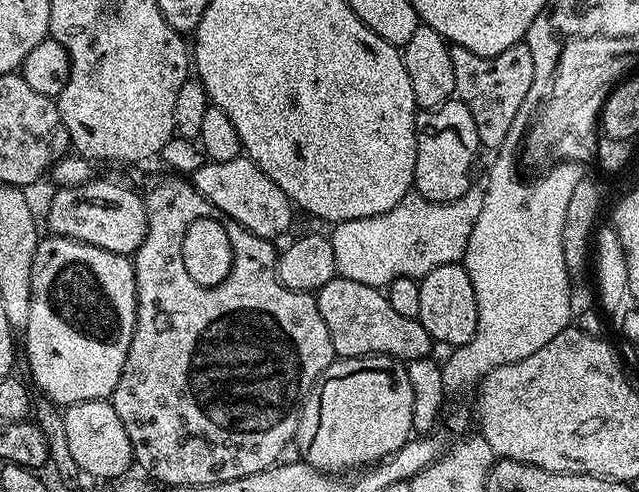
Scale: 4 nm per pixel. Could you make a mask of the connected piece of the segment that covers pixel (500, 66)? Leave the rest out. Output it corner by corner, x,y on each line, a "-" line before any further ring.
526,42
515,43
497,57
481,57
469,53
464,47
451,47
455,95
473,113
473,125
477,125
480,148
488,147
491,153
498,152
499,146
509,137
513,121
529,97
529,85
533,85
533,53
529,53

